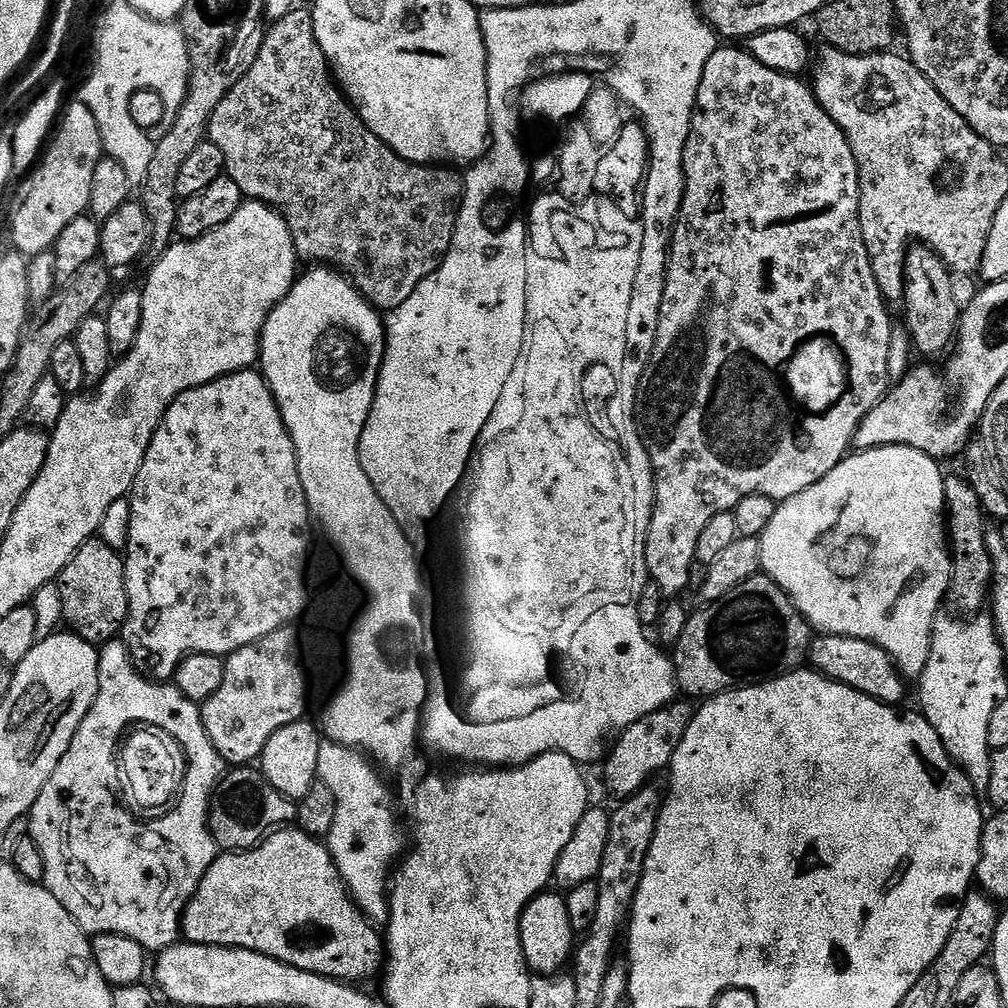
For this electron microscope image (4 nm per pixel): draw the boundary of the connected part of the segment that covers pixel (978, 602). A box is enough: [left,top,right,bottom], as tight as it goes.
[944,475,992,614]

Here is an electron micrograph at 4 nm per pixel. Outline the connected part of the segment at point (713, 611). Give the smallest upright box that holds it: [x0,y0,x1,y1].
[674,574,814,698]

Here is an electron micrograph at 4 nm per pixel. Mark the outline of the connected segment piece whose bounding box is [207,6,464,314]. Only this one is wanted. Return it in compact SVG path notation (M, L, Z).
M307 7L293 8L291 12L284 15L281 20L275 21L265 31L262 50L258 50L258 58L254 62L254 66L250 66L248 73L228 91L226 98L222 98L222 102L218 102L208 123L207 139L214 146L218 146L218 150L222 150L226 175L234 182L238 182L238 190L242 190L242 194L248 200L269 204L282 214L286 226L290 226L297 257L301 261L312 260L308 262L316 266L331 266L345 280L350 281L366 297L368 303L381 313L387 314L393 312L398 306L402 306L402 302L406 302L406 298L410 298L410 294L414 294L414 290L418 290L418 286L423 280L430 278L430 274L434 274L434 270L438 270L438 266L448 255L456 233L456 219L460 217L460 201L464 198L463 179L459 175L456 177L452 173L455 171L444 166L406 162L406 158L394 154L394 150L390 150L390 146L383 144L364 125L348 97L338 87L332 69L328 66L326 54L322 54L322 46L318 46L318 38L314 34L312 13Z

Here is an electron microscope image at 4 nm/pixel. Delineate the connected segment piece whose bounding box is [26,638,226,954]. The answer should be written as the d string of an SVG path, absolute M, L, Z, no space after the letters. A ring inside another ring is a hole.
M123 639L109 640L107 644L99 649L99 653L98 694L94 698L86 718L82 718L82 726L78 726L78 734L74 734L74 742L70 742L70 750L66 750L66 754L62 754L62 762L58 762L58 770L54 770L50 782L42 790L38 802L32 807L31 813L27 817L26 825L28 824L29 830L32 831L29 832L30 838L38 846L38 850L42 850L42 860L46 862L46 874L44 875L43 883L52 891L54 898L58 898L58 902L62 902L62 906L66 906L66 910L74 918L74 922L78 922L81 930L88 933L89 937L97 936L98 934L122 934L126 938L134 938L134 942L138 942L149 953L159 954L165 948L171 947L172 944L177 943L181 939L186 906L192 901L192 896L198 890L206 870L210 870L210 866L215 862L218 855L216 840L212 836L210 813L212 810L212 797L216 795L216 789L220 787L220 781L226 775L226 765L223 758L218 754L218 750L210 742L210 738L204 729L204 717L201 709L190 698L186 698L181 694L176 689L175 683L157 682L145 676L137 668L135 660L128 653L128 648L124 644ZM130 723L162 724L164 728L169 728L171 732L176 732L176 736L180 737L181 741L184 741L190 754L192 775L190 777L190 790L187 791L187 800L184 800L183 805L179 811L175 812L174 816L161 823L151 822L147 823L146 826L135 824L130 819L130 816L122 810L122 806L118 806L115 793L118 781L114 754L116 753L118 734Z

